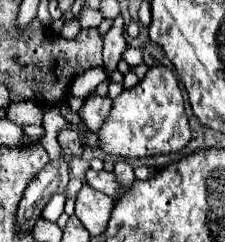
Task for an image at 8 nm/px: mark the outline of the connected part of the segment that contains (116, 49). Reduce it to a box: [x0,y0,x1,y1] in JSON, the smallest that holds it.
[103,16,127,80]

